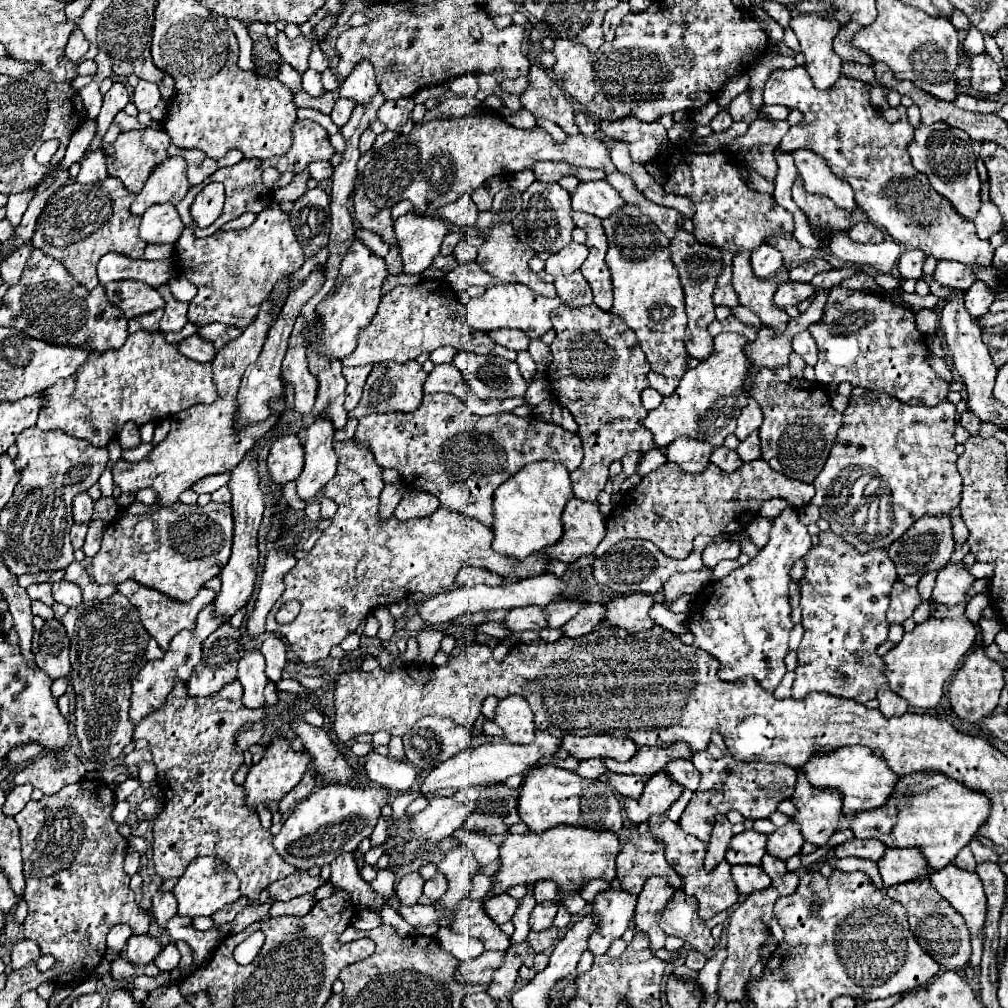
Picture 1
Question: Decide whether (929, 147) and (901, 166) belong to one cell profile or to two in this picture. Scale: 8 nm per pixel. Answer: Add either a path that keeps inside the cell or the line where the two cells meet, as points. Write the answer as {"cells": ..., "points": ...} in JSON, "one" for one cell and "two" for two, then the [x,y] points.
{"cells":"two","points":[[914,129],[914,138],[913,141],[910,141],[908,147],[913,166],[921,174],[927,176],[935,192],[946,198],[965,220]]}

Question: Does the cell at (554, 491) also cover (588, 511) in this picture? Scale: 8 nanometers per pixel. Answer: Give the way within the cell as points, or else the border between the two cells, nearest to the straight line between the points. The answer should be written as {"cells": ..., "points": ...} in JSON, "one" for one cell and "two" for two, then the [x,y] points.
{"cells":"two","points":[[540,553],[545,548],[557,544],[563,537],[562,515],[568,501],[574,497]]}

